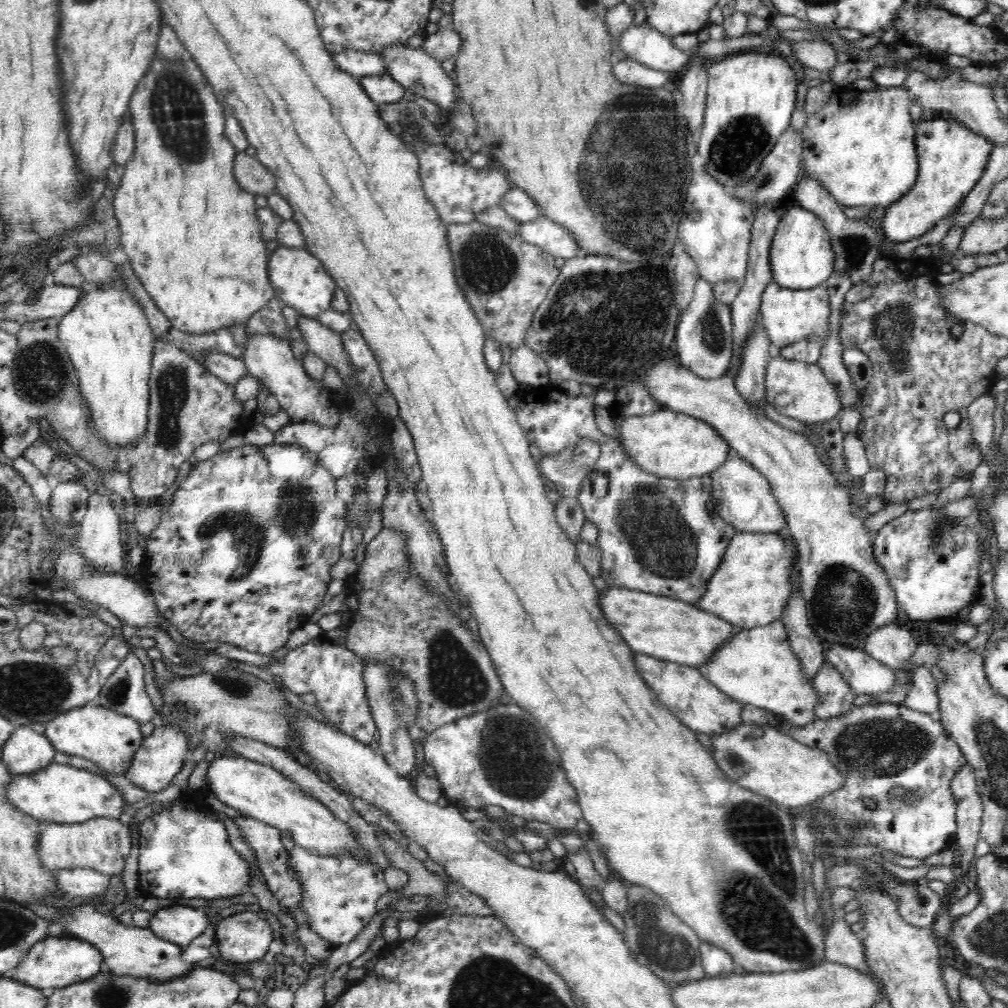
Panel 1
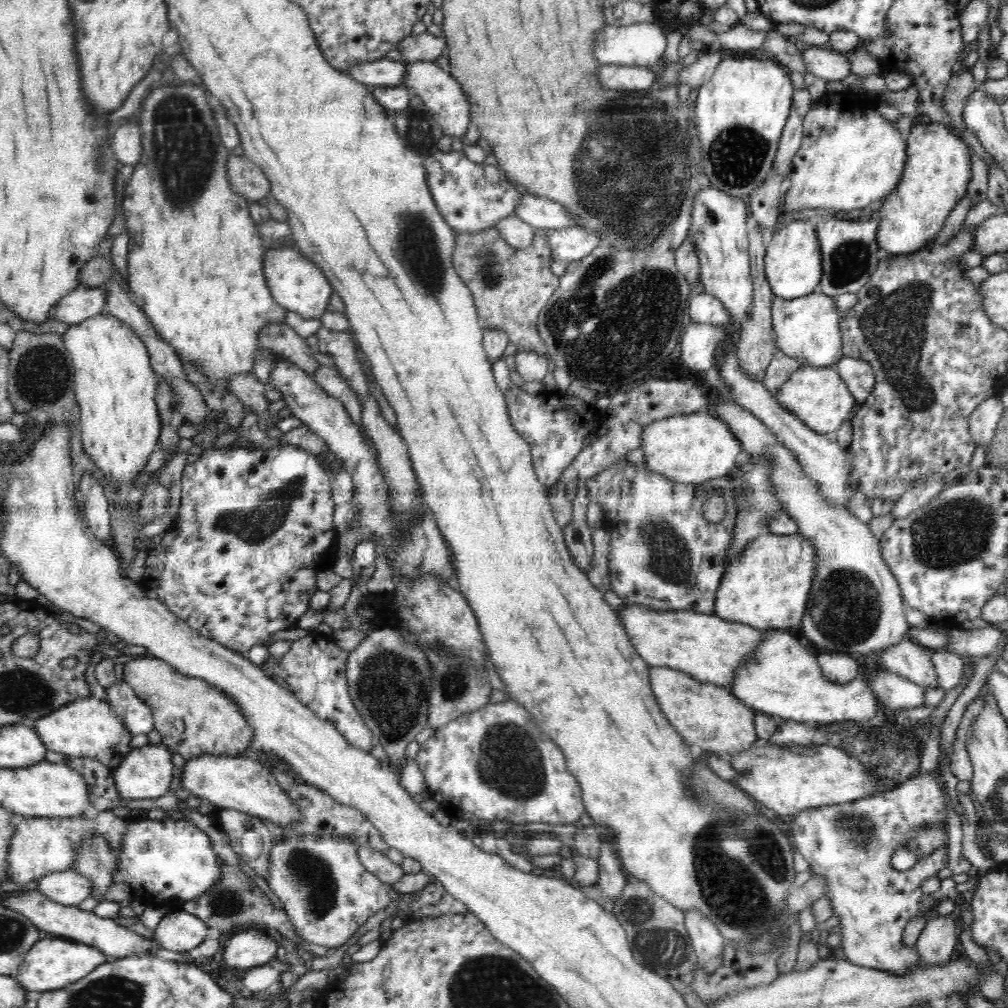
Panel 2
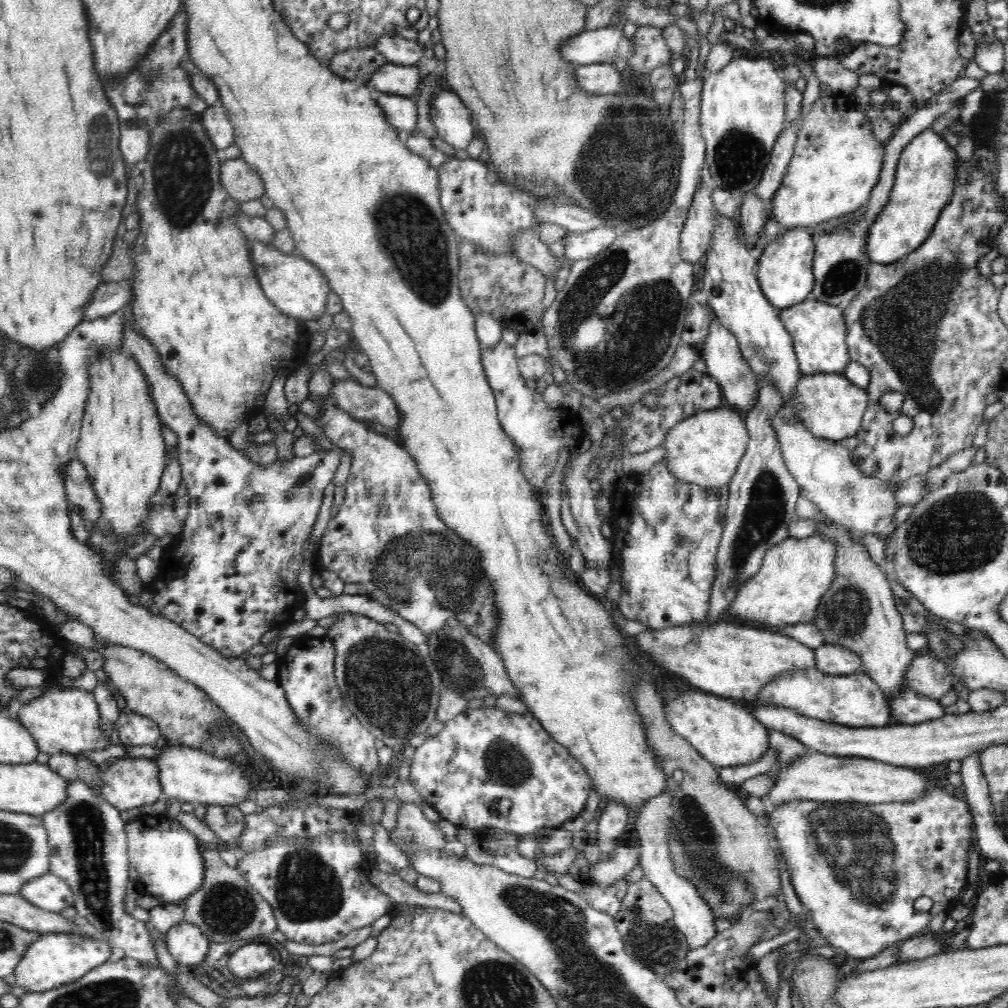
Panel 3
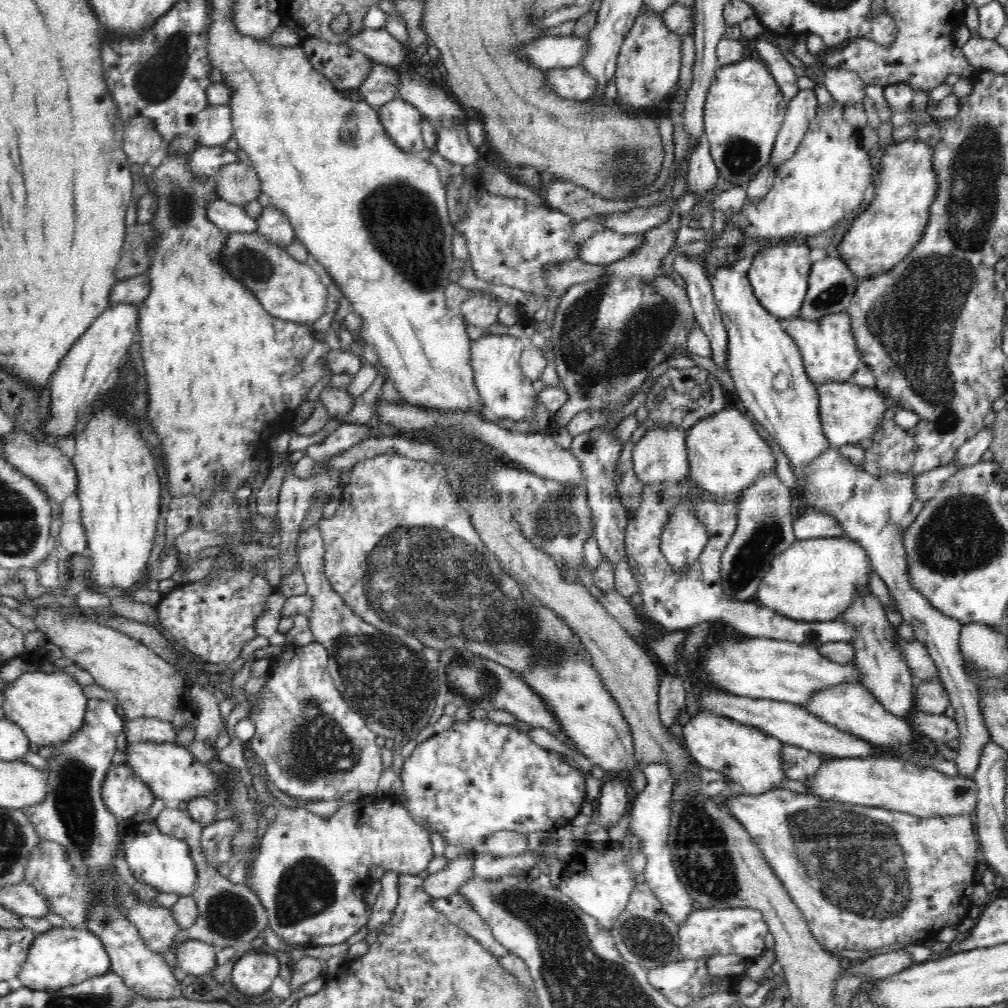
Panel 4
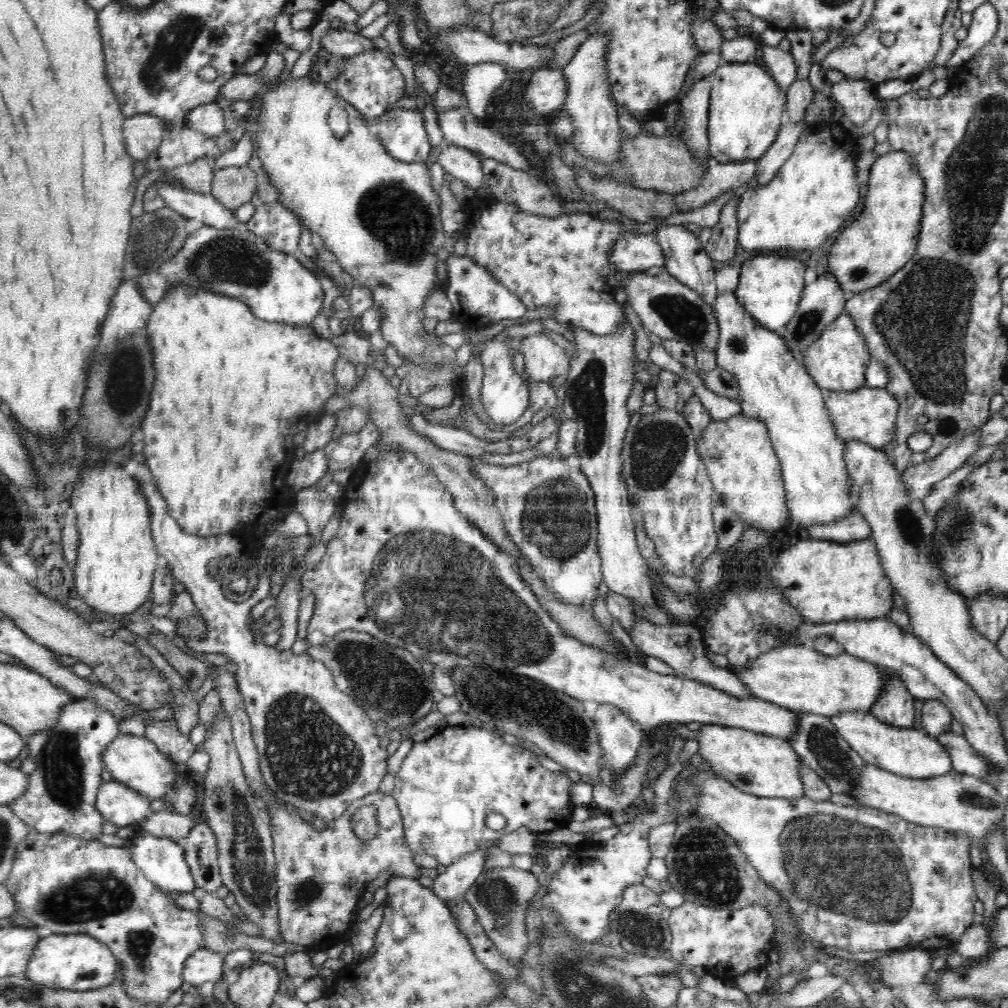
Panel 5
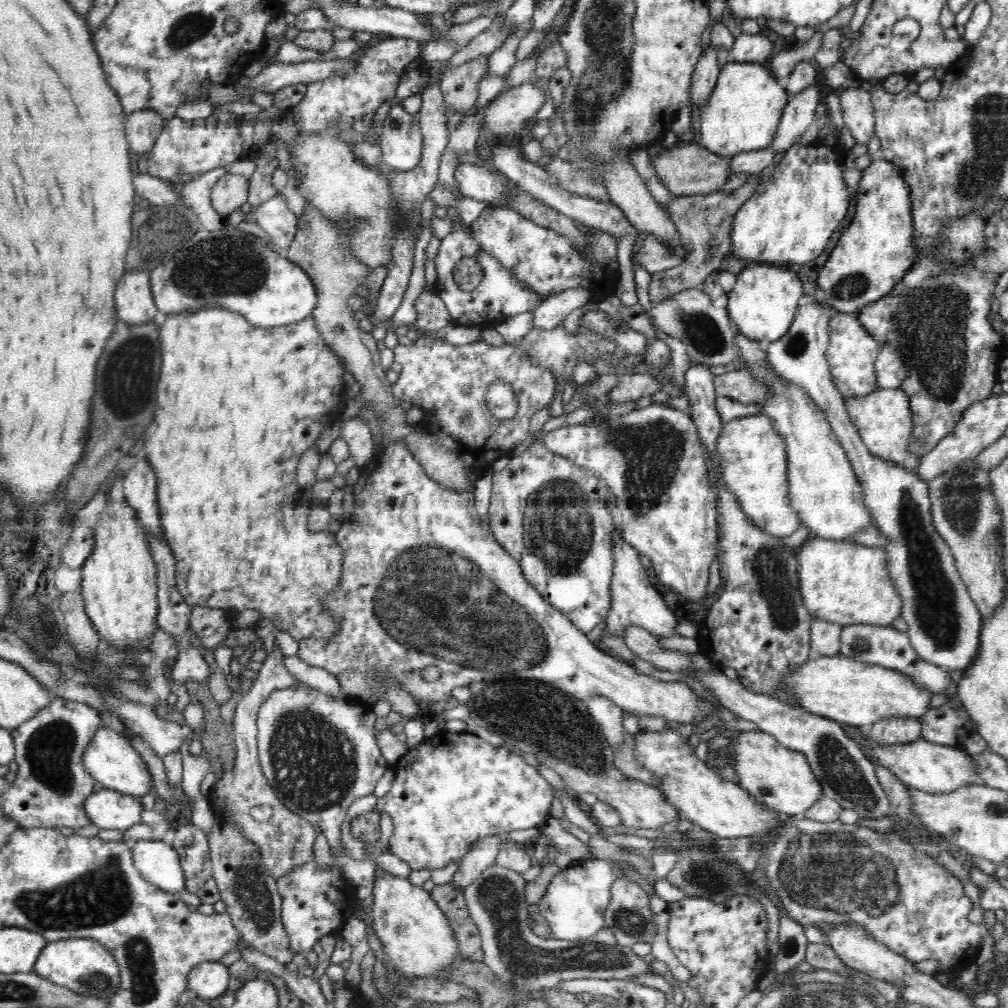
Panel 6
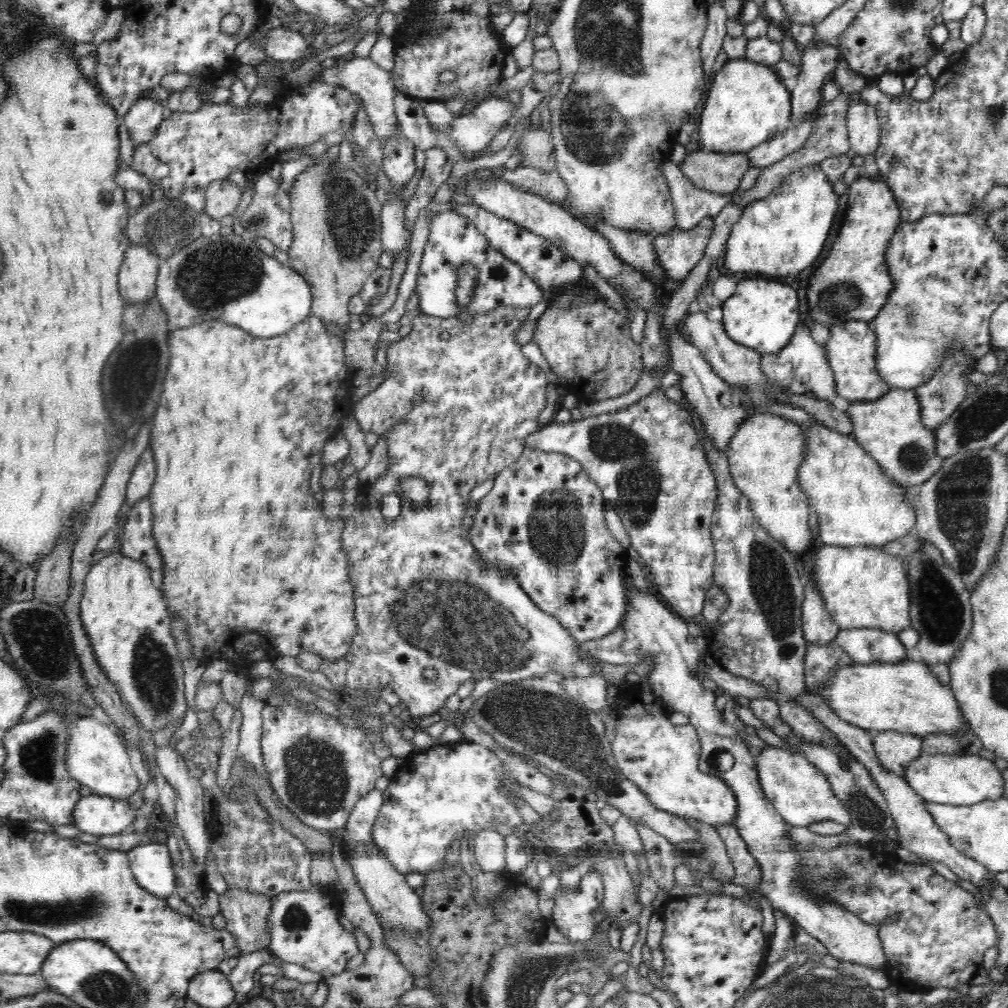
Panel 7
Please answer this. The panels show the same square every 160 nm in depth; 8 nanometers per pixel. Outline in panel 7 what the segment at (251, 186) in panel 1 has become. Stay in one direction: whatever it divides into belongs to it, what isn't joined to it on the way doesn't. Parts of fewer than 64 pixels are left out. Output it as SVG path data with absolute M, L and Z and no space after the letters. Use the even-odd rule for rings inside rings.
M230 179L215 180L205 187L205 210L203 213L218 221L228 214L235 214L242 191Z

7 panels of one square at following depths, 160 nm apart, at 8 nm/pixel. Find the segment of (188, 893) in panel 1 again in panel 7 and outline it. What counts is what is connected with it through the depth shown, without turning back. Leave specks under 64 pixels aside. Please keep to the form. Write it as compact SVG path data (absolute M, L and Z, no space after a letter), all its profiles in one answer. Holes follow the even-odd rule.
M151 842L127 852L132 874L137 883L158 898L170 896L175 889L172 856L164 844Z

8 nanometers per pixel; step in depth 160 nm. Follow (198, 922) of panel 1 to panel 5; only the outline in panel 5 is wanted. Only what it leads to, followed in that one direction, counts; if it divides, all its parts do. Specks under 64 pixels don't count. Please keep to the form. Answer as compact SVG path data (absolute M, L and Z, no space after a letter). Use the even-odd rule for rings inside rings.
M207 947L200 948L192 956L188 956L188 960L184 962L183 980L186 980L191 986L199 986L204 982L216 984L222 980L225 972L223 964L223 955L212 952Z

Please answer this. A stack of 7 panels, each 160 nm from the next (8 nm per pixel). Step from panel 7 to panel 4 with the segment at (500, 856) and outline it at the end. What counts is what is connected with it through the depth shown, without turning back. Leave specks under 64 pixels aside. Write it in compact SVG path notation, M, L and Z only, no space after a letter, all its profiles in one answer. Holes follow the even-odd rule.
M460 856L452 859L437 873L429 874L423 880L424 890L433 898L444 898L458 893L460 886L472 880L474 857Z

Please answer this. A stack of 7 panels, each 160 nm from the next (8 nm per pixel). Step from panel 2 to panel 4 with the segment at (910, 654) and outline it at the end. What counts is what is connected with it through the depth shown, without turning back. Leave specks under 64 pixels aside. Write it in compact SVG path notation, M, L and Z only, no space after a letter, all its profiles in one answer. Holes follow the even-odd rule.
M940 678L916 683L914 704L924 714L944 714L950 704L950 699Z

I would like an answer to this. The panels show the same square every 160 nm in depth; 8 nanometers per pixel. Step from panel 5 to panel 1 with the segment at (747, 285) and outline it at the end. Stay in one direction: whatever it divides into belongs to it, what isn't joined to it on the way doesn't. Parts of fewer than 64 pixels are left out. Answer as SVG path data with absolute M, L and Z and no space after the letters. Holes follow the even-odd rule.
M788 201L782 209L780 224L776 229L770 249L771 273L778 286L793 290L807 290L823 285L833 274L834 251L828 231L819 215Z

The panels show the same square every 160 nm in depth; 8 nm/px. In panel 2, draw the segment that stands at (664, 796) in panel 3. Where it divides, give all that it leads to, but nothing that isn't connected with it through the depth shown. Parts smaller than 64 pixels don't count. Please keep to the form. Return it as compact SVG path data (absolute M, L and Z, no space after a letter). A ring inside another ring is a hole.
M696 910L684 914L684 924L688 931L691 945L696 953L702 970L714 972L721 963L724 937L716 925L701 916Z

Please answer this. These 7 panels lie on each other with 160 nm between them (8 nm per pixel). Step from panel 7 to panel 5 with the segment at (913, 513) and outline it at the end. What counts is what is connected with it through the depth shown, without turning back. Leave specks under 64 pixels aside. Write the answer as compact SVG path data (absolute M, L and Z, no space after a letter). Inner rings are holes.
M736 292L725 293L716 299L715 314L719 323L719 342L715 353L717 367L730 372L740 387L738 400L742 405L742 414L760 419L767 426L770 441L781 464L786 504L790 522L797 526L814 526L814 524L832 524L851 514L850 498L851 478L846 470L843 457L843 442L836 433L825 405L826 391L821 389L807 372L802 361L794 359L787 349L784 338L776 331L764 329L744 311L738 303Z

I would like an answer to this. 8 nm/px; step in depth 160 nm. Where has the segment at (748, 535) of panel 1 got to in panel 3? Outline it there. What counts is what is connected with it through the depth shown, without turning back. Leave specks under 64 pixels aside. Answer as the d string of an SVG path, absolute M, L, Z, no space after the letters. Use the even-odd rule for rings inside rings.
M816 534L808 538L786 538L778 546L772 546L765 554L760 571L744 586L740 586L740 592L736 594L732 604L728 608L730 614L743 620L752 620L768 626L799 625L800 623L812 623L816 618L816 610L819 609L820 600L832 586L836 579L836 543L824 535Z

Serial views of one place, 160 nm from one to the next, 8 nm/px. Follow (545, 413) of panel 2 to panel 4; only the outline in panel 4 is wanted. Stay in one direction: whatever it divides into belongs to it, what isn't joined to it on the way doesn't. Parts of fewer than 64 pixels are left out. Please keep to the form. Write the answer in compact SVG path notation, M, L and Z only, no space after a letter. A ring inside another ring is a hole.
M483 335L470 345L473 381L477 386L480 400L483 400L481 417L485 421L496 422L503 418L511 418L515 425L520 420L529 420L531 423L526 434L536 434L536 425L533 422L533 412L539 396L532 387L532 379L522 373L519 361L526 344L512 336Z

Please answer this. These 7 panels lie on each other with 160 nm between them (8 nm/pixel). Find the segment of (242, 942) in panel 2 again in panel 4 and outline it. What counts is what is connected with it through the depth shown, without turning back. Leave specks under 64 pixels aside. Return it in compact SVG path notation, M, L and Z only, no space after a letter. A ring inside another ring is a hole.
M251 949L235 962L231 981L238 992L250 997L262 998L266 990L271 988L278 971L276 956Z

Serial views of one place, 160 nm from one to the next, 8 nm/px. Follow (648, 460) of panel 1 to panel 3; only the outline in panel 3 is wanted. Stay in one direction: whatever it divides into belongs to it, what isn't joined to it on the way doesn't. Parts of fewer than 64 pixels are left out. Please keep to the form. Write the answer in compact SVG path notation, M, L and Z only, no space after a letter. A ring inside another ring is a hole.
M727 405L696 413L678 422L669 431L663 443L664 461L678 480L706 488L728 485L749 442L744 414Z

